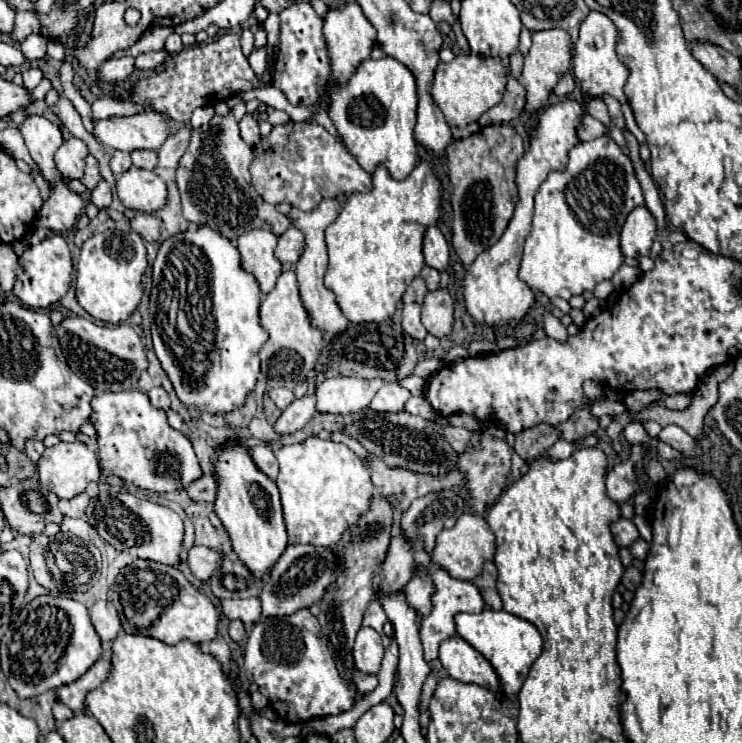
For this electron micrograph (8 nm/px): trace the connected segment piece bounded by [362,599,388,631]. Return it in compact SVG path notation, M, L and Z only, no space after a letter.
M374 599L372 601L372 605L368 607L368 611L366 611L366 615L364 615L364 623L362 625L366 625L366 627L372 627L372 629L376 629L376 631L382 631L382 625L386 623L386 613L384 613L384 609L382 609L382 605L380 605L380 601L378 599Z

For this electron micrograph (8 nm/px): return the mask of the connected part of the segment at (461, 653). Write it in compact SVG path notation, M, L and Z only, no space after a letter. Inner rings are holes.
M458 635L442 641L440 663L452 679L462 683L476 683L490 691L500 691L500 681L492 665Z

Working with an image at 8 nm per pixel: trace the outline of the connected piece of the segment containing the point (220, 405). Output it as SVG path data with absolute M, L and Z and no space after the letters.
M202 225L166 239L152 265L152 343L178 399L192 409L224 415L244 405L260 375L258 351L268 333L258 323L260 287L242 269L238 249Z

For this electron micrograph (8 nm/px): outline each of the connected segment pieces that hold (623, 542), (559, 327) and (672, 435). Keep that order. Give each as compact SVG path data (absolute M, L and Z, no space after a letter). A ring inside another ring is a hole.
M620 517L620 521L614 521L610 525L610 529L612 529L612 535L614 535L616 545L620 545L620 547L630 547L630 543L640 537L636 525L632 521L624 519L624 517Z
M544 313L544 331L548 337L556 339L556 341L566 341L568 333L566 333L566 327L560 323L560 319L556 319L552 313Z
M669 424L663 427L660 433L658 433L658 441L664 441L664 443L670 444L670 447L678 449L680 453L684 453L688 457L700 455L700 449L694 449L694 445L692 445L694 439L676 425Z

